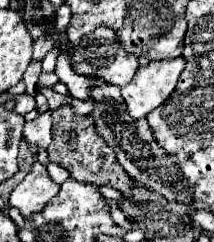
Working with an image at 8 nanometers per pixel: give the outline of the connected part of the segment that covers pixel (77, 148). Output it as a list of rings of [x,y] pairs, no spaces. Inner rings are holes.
[[[61,105],[59,109],[51,111],[53,119],[53,141],[47,147],[49,159],[61,167],[65,167],[73,179],[93,185],[107,185],[117,191],[121,191],[125,197],[131,197],[131,177],[125,173],[125,169],[117,163],[117,157],[113,155],[113,149],[107,147],[107,143],[97,135],[97,129],[93,127],[93,117],[81,117],[73,113],[71,105]]]

